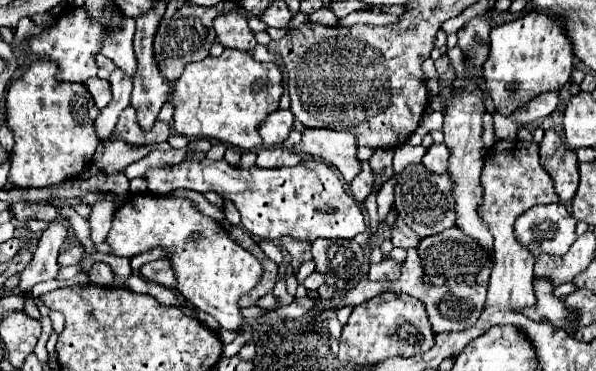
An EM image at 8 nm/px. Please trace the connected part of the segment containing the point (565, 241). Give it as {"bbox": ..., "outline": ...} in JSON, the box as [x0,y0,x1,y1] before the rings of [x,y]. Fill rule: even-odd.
{"bbox":[515,203,577,257],"outline":[[[563,203],[537,205],[517,217],[515,237],[533,257],[561,257],[577,239],[575,225],[577,221],[567,213]]]}

